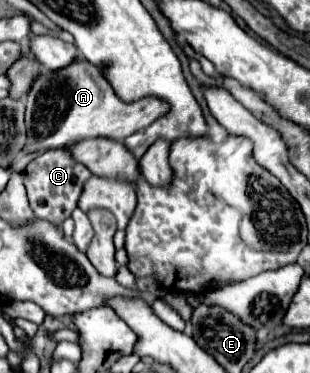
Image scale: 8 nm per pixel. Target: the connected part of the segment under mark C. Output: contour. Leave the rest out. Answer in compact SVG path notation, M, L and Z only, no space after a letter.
M50 148L50 150L42 152L24 170L24 186L26 186L28 200L30 200L34 214L38 218L54 222L56 226L62 226L62 222L74 212L82 186L90 176L92 176L92 172L84 164L72 160L70 152L66 152L62 148L58 148L58 150Z

